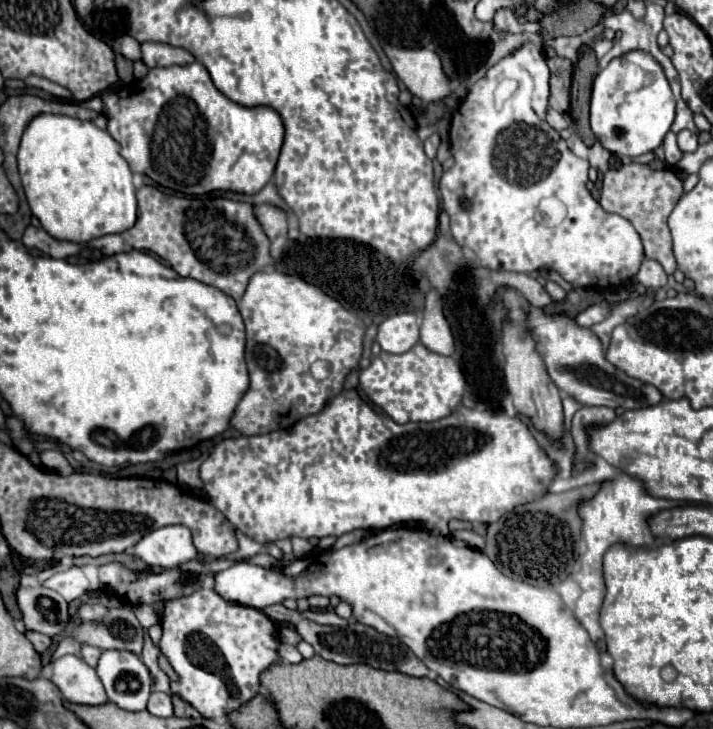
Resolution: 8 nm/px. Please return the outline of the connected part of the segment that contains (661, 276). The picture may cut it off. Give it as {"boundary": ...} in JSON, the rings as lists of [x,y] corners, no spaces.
{"boundary":[[[649,259],[641,263],[641,269],[635,279],[647,289],[659,289],[667,285],[667,273],[663,271],[663,267],[657,261],[649,261]]]}

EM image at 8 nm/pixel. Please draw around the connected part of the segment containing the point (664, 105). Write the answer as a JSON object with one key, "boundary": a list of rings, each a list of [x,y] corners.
{"boundary":[[[643,51],[613,59],[593,81],[591,129],[595,139],[615,155],[639,157],[655,151],[675,119],[675,99],[661,65]]]}

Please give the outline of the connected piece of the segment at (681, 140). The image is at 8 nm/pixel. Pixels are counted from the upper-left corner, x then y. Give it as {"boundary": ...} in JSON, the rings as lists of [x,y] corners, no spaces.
{"boundary":[[[681,131],[677,135],[677,143],[679,143],[679,149],[683,153],[693,153],[697,151],[697,135],[691,133],[691,131]]]}

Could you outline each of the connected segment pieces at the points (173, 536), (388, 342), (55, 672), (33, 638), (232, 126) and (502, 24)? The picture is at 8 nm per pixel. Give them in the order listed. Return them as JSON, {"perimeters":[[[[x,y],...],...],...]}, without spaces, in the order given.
{"perimeters":[[[[169,525],[147,533],[131,553],[143,559],[149,567],[159,565],[165,569],[177,567],[179,563],[191,561],[197,557],[197,551],[191,541],[191,531],[183,525]]],[[[397,313],[379,325],[377,343],[385,353],[407,353],[419,341],[419,325],[415,313]]],[[[63,655],[51,663],[51,683],[69,703],[101,705],[107,701],[95,669],[75,655]]],[[[25,631],[25,637],[29,639],[29,643],[35,647],[35,651],[39,651],[39,653],[45,653],[47,649],[49,649],[49,645],[51,645],[51,637],[47,637],[47,635],[41,635],[41,633],[37,633],[37,631]]],[[[201,63],[179,69],[149,69],[147,77],[103,95],[105,113],[109,117],[107,131],[121,145],[121,155],[127,159],[131,171],[145,173],[153,181],[185,195],[201,195],[209,191],[237,191],[257,193],[273,177],[279,151],[285,137],[281,115],[273,107],[243,107],[227,99],[211,81]]],[[[499,9],[493,19],[494,29],[503,33],[539,33],[540,22],[521,24],[508,9]]]]}

